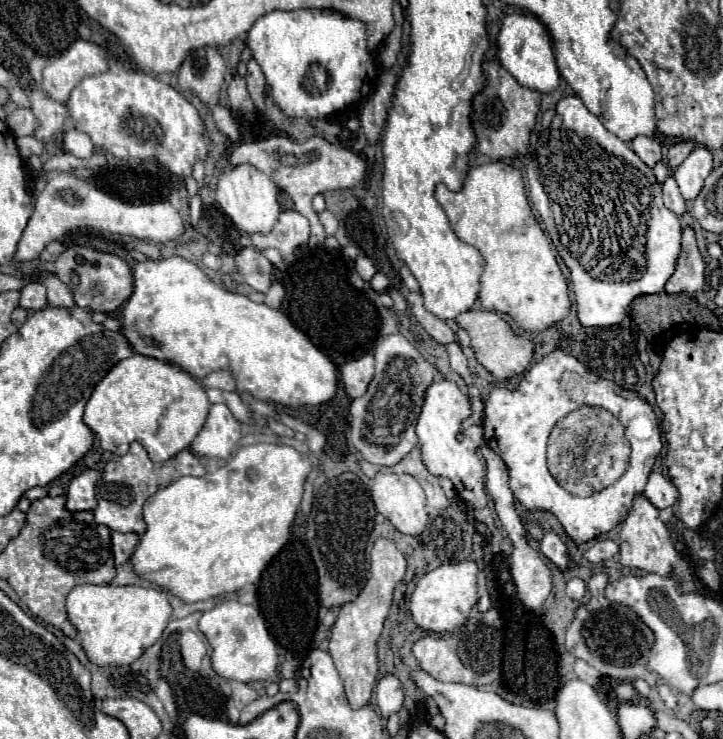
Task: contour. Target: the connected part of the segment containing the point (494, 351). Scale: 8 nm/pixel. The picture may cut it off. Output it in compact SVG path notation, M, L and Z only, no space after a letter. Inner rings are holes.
M466 311L466 313L460 313L454 321L462 329L468 331L470 347L474 349L476 361L486 371L490 371L496 379L508 379L512 375L520 375L530 365L532 355L534 355L534 345L528 339L514 335L510 325L506 321L502 321L498 313L494 313L494 311Z

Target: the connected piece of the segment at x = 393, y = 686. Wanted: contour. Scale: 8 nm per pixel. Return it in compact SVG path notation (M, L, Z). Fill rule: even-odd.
M386 673L384 677L380 677L374 693L376 693L376 705L382 713L382 717L388 717L388 715L400 711L400 707L404 703L404 691L402 691L402 683L398 681L396 675Z

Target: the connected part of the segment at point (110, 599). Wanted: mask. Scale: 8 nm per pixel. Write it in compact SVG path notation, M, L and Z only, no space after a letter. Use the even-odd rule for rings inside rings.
M78 585L66 597L70 623L78 631L80 645L88 659L98 667L124 667L134 663L152 647L170 621L172 607L164 591L156 587L116 587L116 585Z

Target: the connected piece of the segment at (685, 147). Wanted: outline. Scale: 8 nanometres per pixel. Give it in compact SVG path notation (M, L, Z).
M682 141L682 143L672 145L672 147L668 149L668 167L670 167L672 171L676 171L678 165L692 153L692 149L694 149L694 143L692 143L692 141Z

